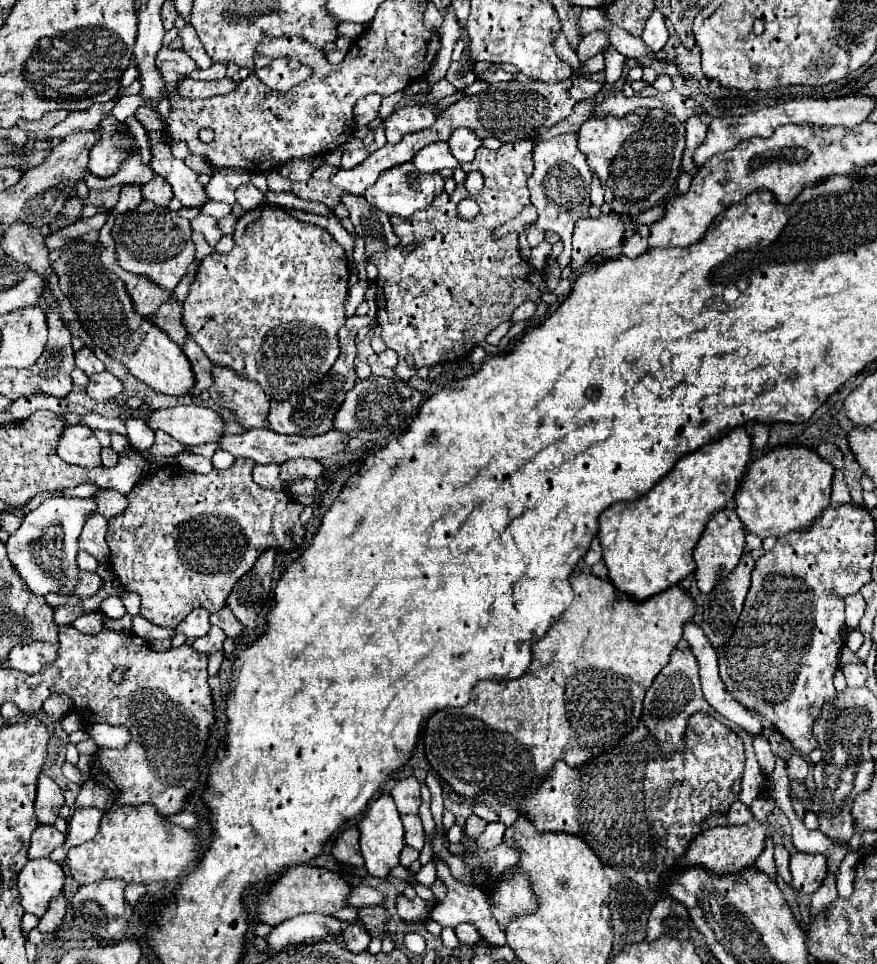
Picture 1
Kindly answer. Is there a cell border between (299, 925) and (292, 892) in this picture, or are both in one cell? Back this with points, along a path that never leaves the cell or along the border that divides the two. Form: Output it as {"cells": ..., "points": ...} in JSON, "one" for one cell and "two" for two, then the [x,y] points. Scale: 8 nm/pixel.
{"cells":"two","points":[[272,927],[302,914],[318,913],[332,915]]}

